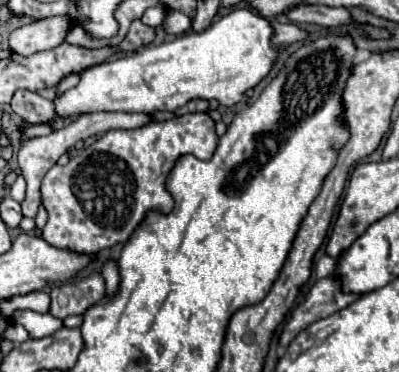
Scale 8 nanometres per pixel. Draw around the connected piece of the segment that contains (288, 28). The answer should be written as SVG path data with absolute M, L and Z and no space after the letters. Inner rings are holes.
M271 19L271 25L275 27L275 35L273 35L273 43L297 43L297 41L305 41L309 37L307 31L303 31L299 25L295 23L279 23L275 19Z

